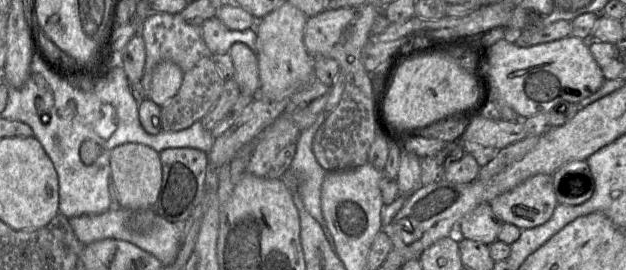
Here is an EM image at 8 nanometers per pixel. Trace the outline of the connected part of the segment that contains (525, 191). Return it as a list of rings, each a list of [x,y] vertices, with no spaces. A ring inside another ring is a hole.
[[[534,175],[489,204],[503,223],[511,223],[522,230],[540,226],[551,218],[558,205],[553,177]]]

